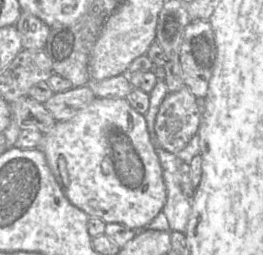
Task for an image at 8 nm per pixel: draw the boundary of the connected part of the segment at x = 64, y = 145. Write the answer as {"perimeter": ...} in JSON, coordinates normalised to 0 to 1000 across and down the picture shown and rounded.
{"perimeter":[[[361,384],[338,412],[300,435],[270,467],[251,475],[217,475],[202,502],[163,529],[144,580],[152,580],[171,604],[179,643],[236,733],[255,780],[331,843],[369,851],[399,875],[452,875],[494,898],[532,902],[567,878],[608,831],[616,831],[635,780],[616,655],[589,592],[589,576],[574,557],[548,451],[506,427],[475,384]]]}

